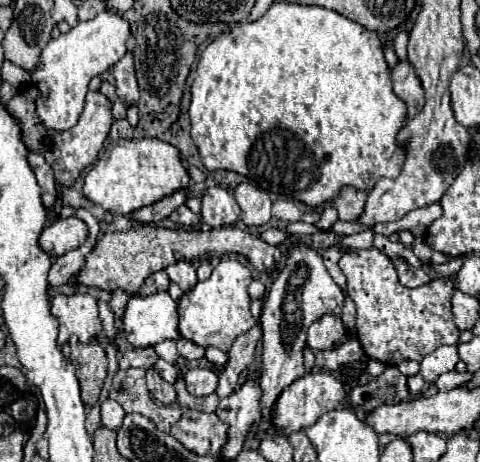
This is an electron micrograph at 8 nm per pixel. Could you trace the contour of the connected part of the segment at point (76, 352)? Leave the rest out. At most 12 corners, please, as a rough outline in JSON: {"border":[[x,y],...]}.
{"border":[[99,337],[71,345],[83,403],[95,405],[107,375]]}

